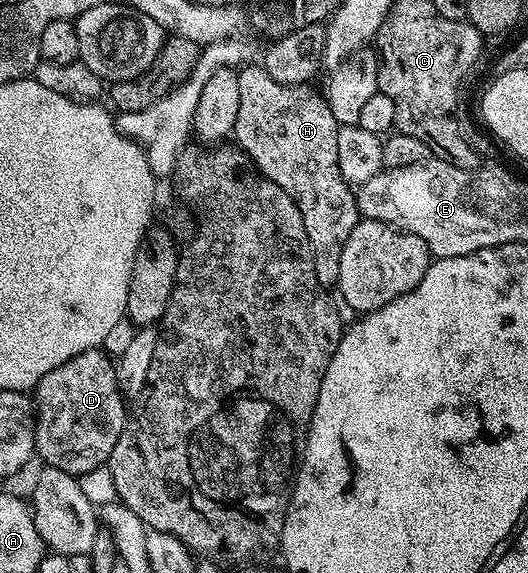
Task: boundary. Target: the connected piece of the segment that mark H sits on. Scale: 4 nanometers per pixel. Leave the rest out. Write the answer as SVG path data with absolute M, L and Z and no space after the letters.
M245 65L237 71L239 77L239 117L235 117L235 129L232 138L235 140L236 146L240 147L248 155L250 164L264 178L270 179L275 185L279 185L279 189L283 189L283 193L287 193L291 197L291 201L295 201L295 205L303 217L303 225L307 229L307 237L313 250L315 277L319 277L322 287L326 289L332 288L339 277L339 257L343 257L343 245L347 245L347 237L351 237L351 229L355 229L355 225L359 222L357 197L354 188L346 183L345 178L339 173L339 165L337 164L337 128L339 124L335 121L335 117L331 117L329 102L325 99L324 94L308 91L310 88L305 85L288 87L279 81L275 81L275 77L271 77L271 73L267 73L267 69L263 65L253 66Z

